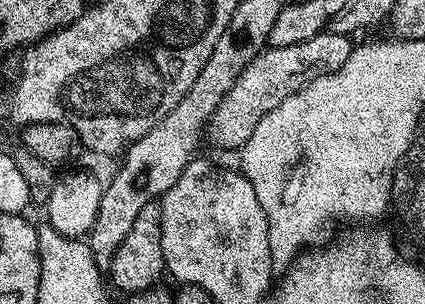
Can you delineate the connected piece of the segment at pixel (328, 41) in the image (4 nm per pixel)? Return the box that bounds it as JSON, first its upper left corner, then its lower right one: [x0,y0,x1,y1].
[207,32,354,151]

